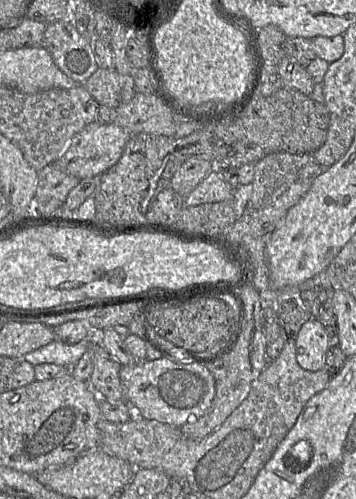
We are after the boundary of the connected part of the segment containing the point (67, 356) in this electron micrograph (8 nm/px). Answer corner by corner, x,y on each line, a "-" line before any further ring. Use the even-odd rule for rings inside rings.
93,334
91,337
86,337
75,344
53,340
25,354
22,359
31,363
33,366
42,363
52,363
71,368
90,347
94,338
98,338
98,335

